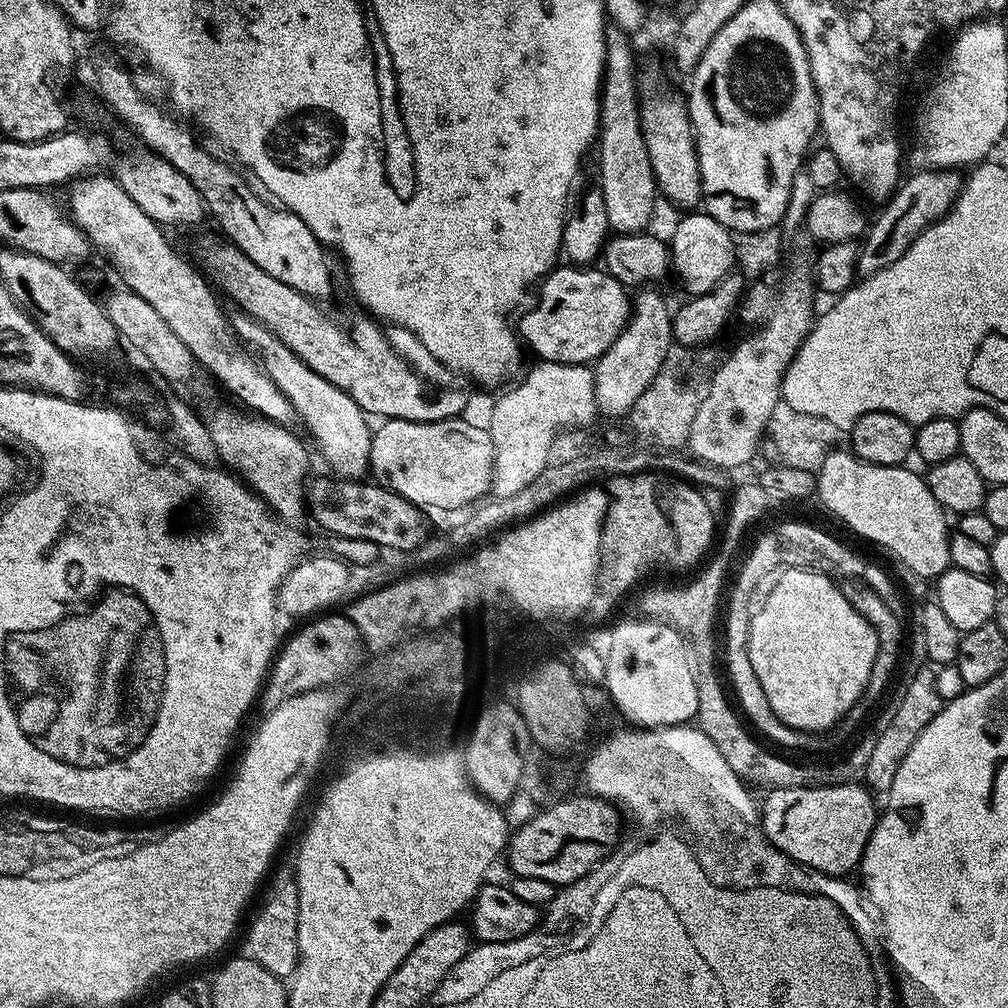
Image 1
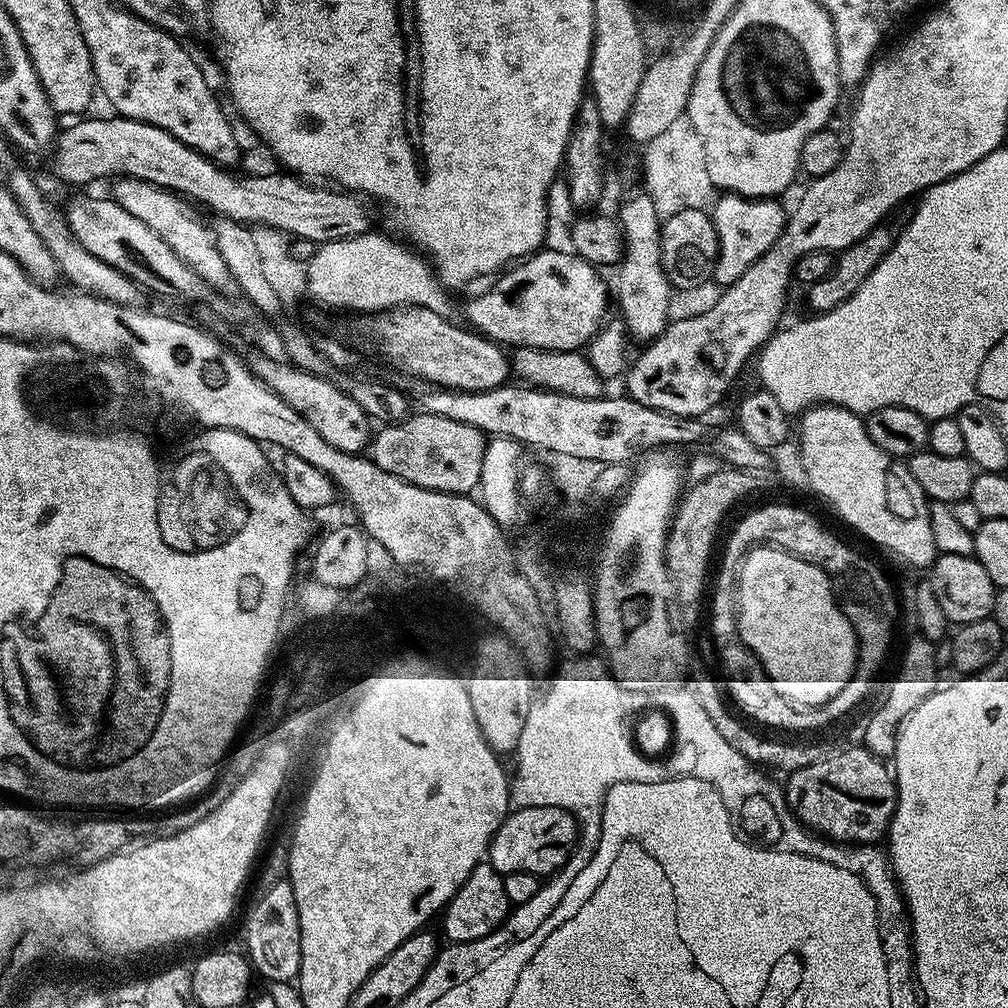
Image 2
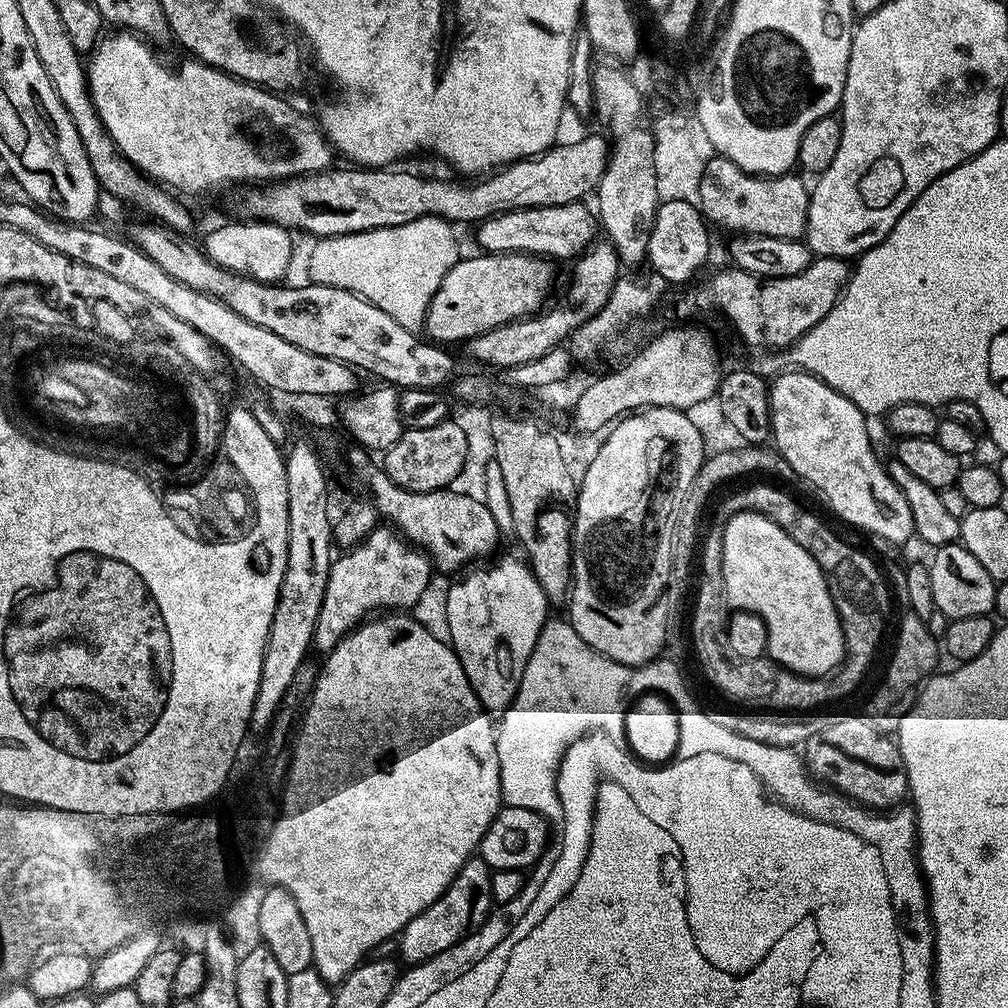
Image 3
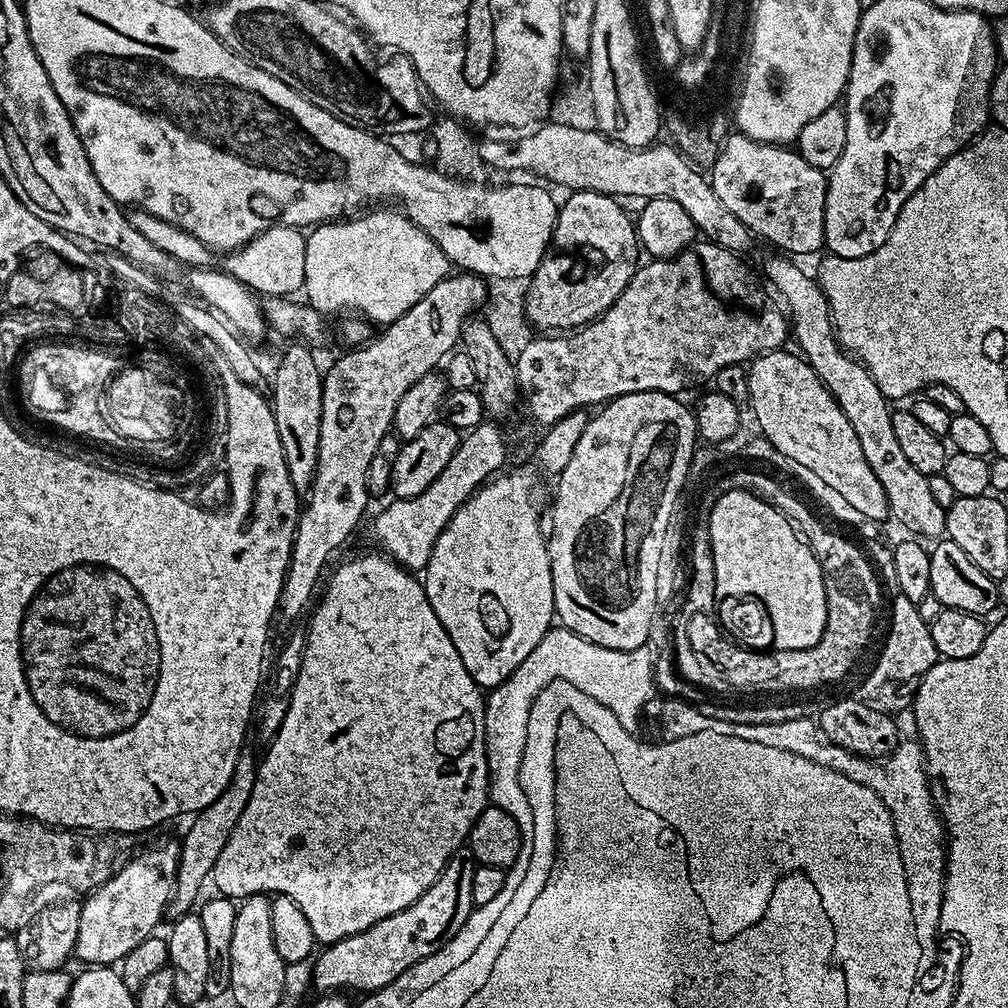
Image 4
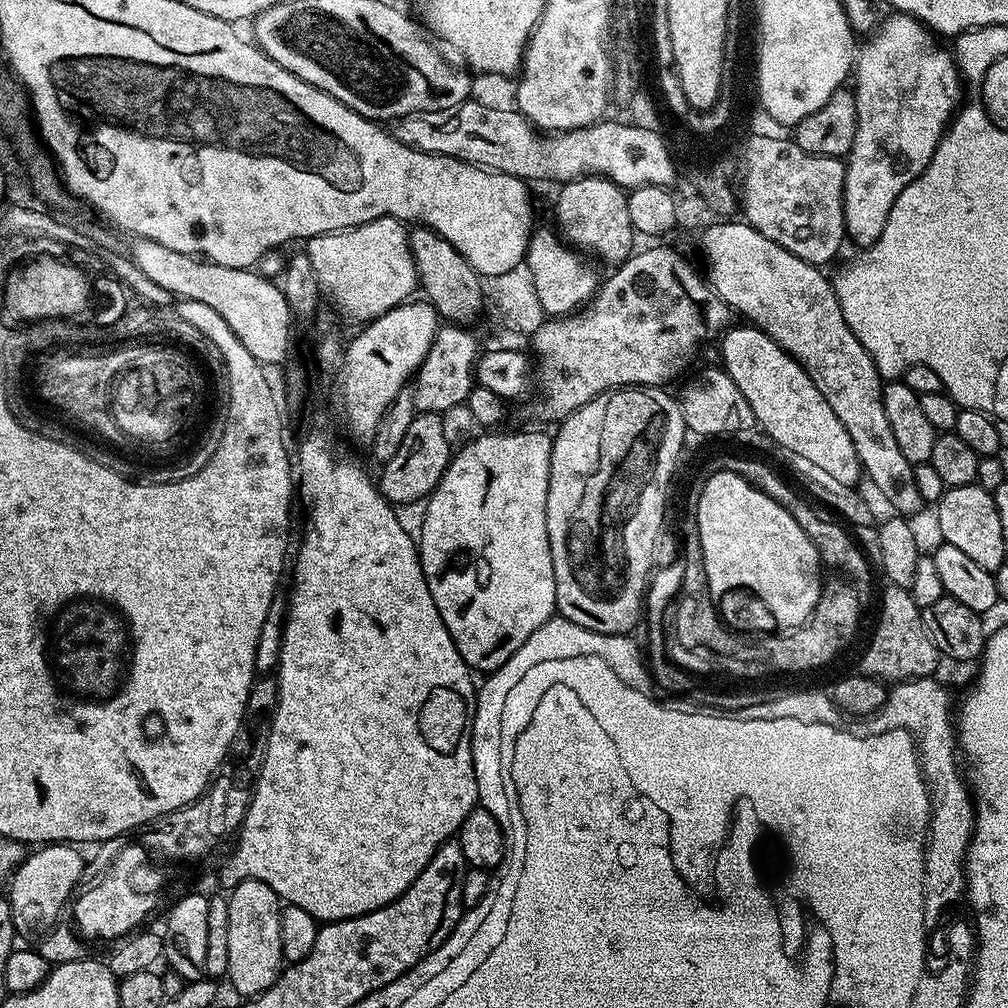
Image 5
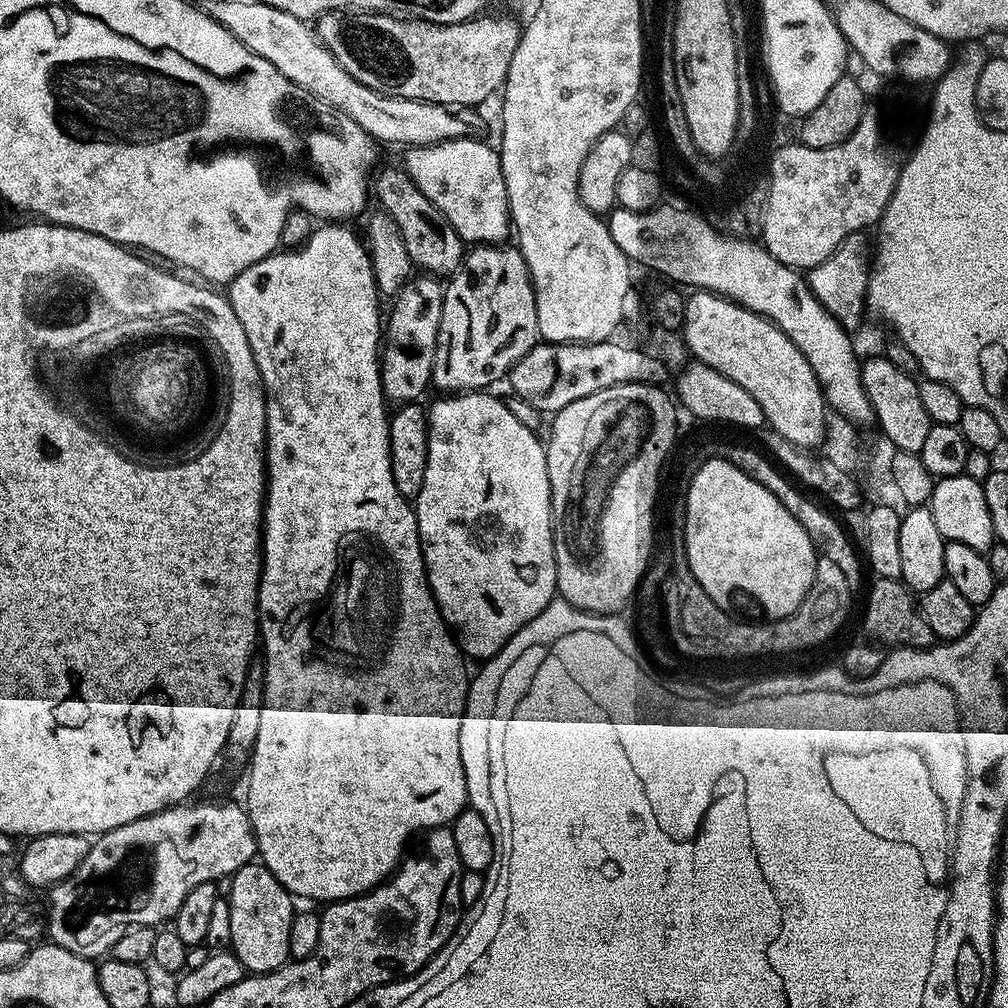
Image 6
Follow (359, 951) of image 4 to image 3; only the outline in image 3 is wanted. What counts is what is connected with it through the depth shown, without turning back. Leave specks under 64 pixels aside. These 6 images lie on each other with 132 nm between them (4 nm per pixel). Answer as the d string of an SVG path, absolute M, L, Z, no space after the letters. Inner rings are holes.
M473 854L464 863L462 870L458 870L448 889L431 906L422 910L422 914L415 916L400 933L398 943L400 943L401 957L399 956L399 959L408 960L409 965L418 964L422 960L429 960L442 954L442 950L465 940L470 933L477 932L494 908L492 873L493 869L488 867L488 863L479 854Z

